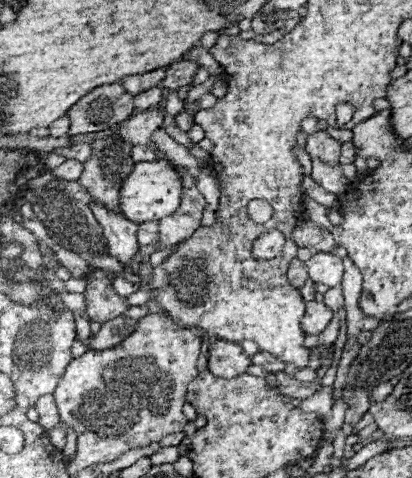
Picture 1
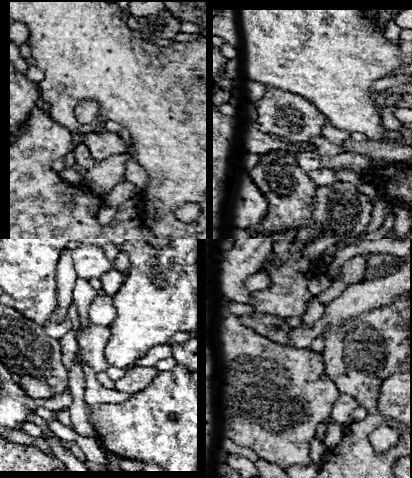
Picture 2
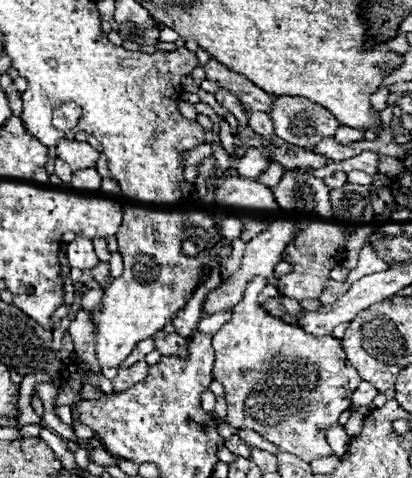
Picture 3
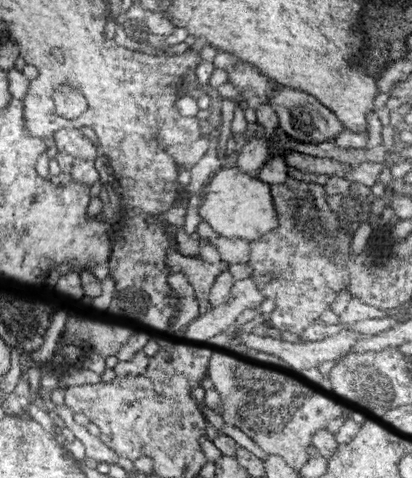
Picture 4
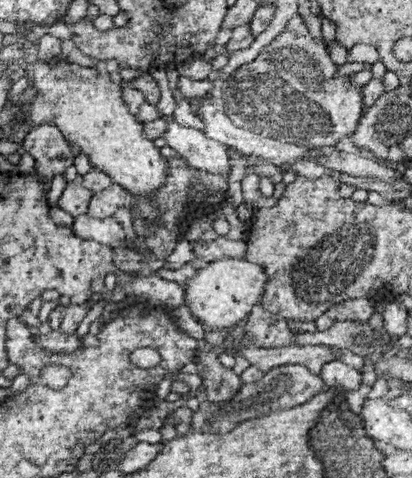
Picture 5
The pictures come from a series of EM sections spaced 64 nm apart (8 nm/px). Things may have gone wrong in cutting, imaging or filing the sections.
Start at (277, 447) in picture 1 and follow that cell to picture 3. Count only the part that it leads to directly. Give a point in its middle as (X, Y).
(162, 421)

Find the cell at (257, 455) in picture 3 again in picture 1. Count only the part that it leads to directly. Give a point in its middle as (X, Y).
(135, 472)

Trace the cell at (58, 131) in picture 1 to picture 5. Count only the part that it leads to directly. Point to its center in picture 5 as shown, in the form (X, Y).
(336, 372)

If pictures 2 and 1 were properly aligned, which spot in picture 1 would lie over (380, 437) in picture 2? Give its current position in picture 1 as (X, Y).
(13, 438)

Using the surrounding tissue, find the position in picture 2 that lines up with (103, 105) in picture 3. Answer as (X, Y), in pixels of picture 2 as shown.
(124, 95)

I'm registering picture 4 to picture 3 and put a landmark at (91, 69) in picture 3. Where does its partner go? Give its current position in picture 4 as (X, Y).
(97, 65)

